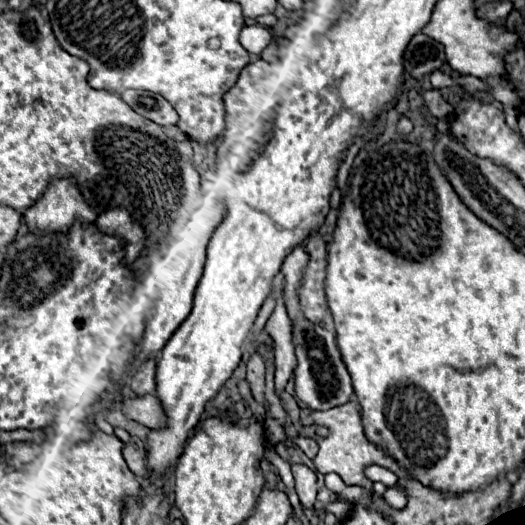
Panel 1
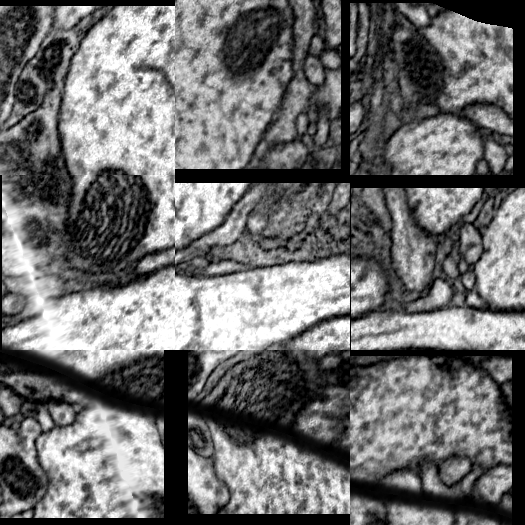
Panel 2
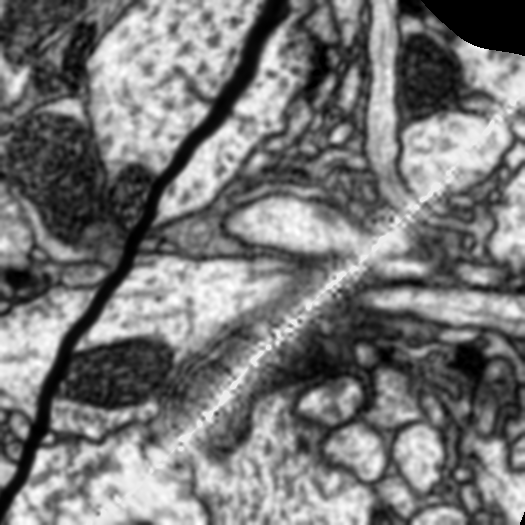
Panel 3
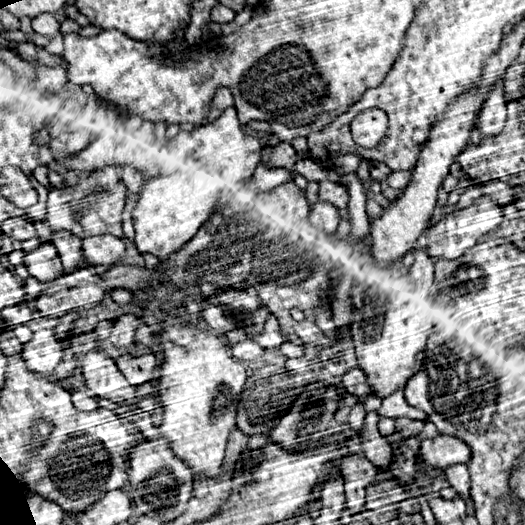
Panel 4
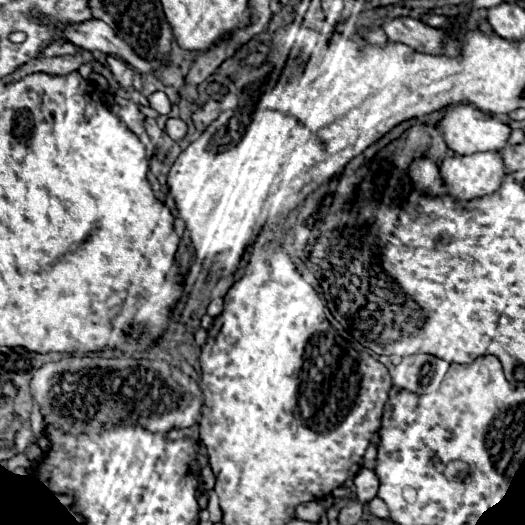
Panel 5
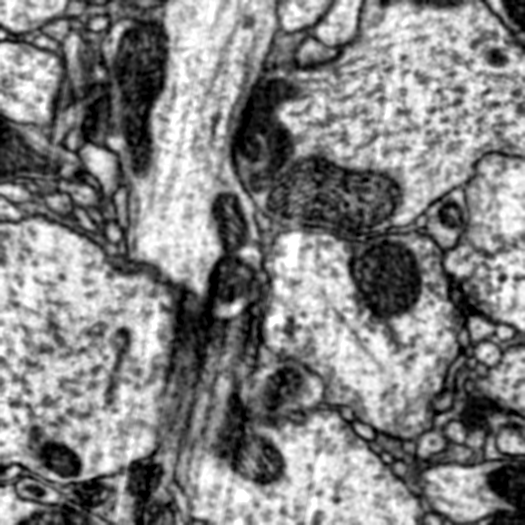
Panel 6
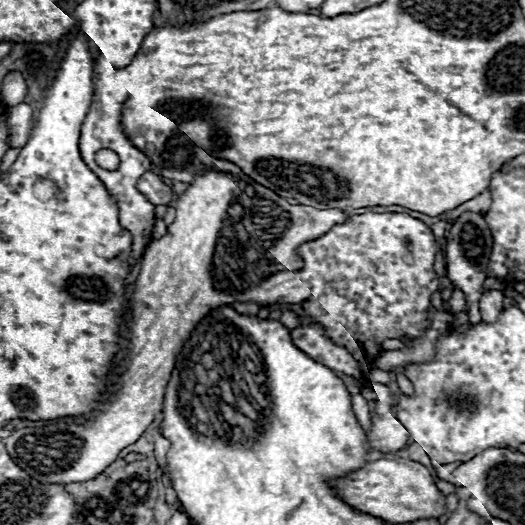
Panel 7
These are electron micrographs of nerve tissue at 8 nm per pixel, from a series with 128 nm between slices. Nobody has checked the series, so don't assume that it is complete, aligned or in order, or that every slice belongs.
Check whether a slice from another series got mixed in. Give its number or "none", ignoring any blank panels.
4

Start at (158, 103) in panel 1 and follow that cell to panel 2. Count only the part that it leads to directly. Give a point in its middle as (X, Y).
(199, 440)

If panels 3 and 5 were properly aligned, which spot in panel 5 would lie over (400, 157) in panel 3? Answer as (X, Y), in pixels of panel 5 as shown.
(193, 51)

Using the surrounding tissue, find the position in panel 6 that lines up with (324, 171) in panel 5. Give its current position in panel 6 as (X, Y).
(238, 131)

